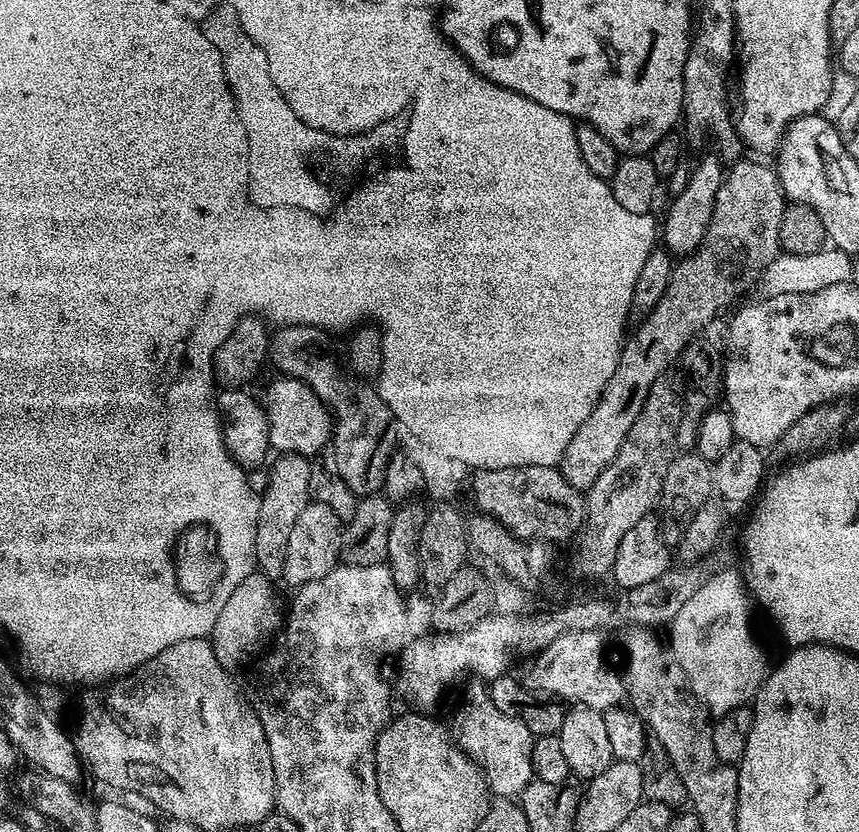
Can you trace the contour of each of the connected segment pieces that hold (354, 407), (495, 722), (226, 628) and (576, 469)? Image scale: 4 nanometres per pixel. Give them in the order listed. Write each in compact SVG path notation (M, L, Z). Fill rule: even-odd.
M297 324L291 326L277 327L271 333L268 342L269 361L276 360L276 364L280 368L284 368L288 364L288 360L296 360L292 364L292 368L297 377L303 380L305 384L309 384L311 388L320 396L320 399L328 405L329 409L334 413L334 435L330 441L330 452L336 455L336 464L334 470L342 478L342 482L346 482L346 486L350 486L350 490L358 498L365 496L377 495L384 487L384 479L386 478L386 470L388 461L394 452L394 444L390 439L384 440L384 435L389 434L390 425L393 423L394 417L392 411L386 406L386 402L382 402L382 398L377 393L375 387L369 386L364 382L352 382L356 384L348 385L346 381L340 377L340 368L327 356L324 352L312 352L316 348L316 339L322 336L318 328L303 328Z
M476 700L460 712L458 743L484 774L489 789L500 798L519 797L527 784L534 779L532 742L533 735L518 718L511 716L492 700Z
M253 570L246 578L242 578L242 582L238 582L238 586L234 586L234 594L226 598L226 606L218 610L210 639L214 654L226 671L235 673L236 668L250 663L272 639L277 639L286 619L286 604L280 601L280 592L276 587L269 576Z
M741 158L727 169L722 186L716 195L714 214L710 218L702 242L692 255L683 257L673 267L670 282L662 293L662 298L658 298L654 310L650 310L650 314L646 314L644 319L635 325L636 333L633 336L631 333L623 341L618 366L614 366L614 374L610 374L610 382L606 382L604 395L566 446L558 469L569 486L579 490L591 488L598 474L602 474L602 470L606 470L606 466L614 462L614 454L618 454L618 446L626 442L626 434L630 434L630 426L634 426L638 414L642 414L642 406L646 402L646 394L650 394L650 386L654 386L655 380L679 361L680 353L684 351L686 345L693 343L697 339L696 335L723 308L730 307L748 287L750 289L753 287L763 269L778 255L781 251L779 224L785 209L786 197L780 189L780 180L769 165L767 168L764 164L755 164L752 160Z

